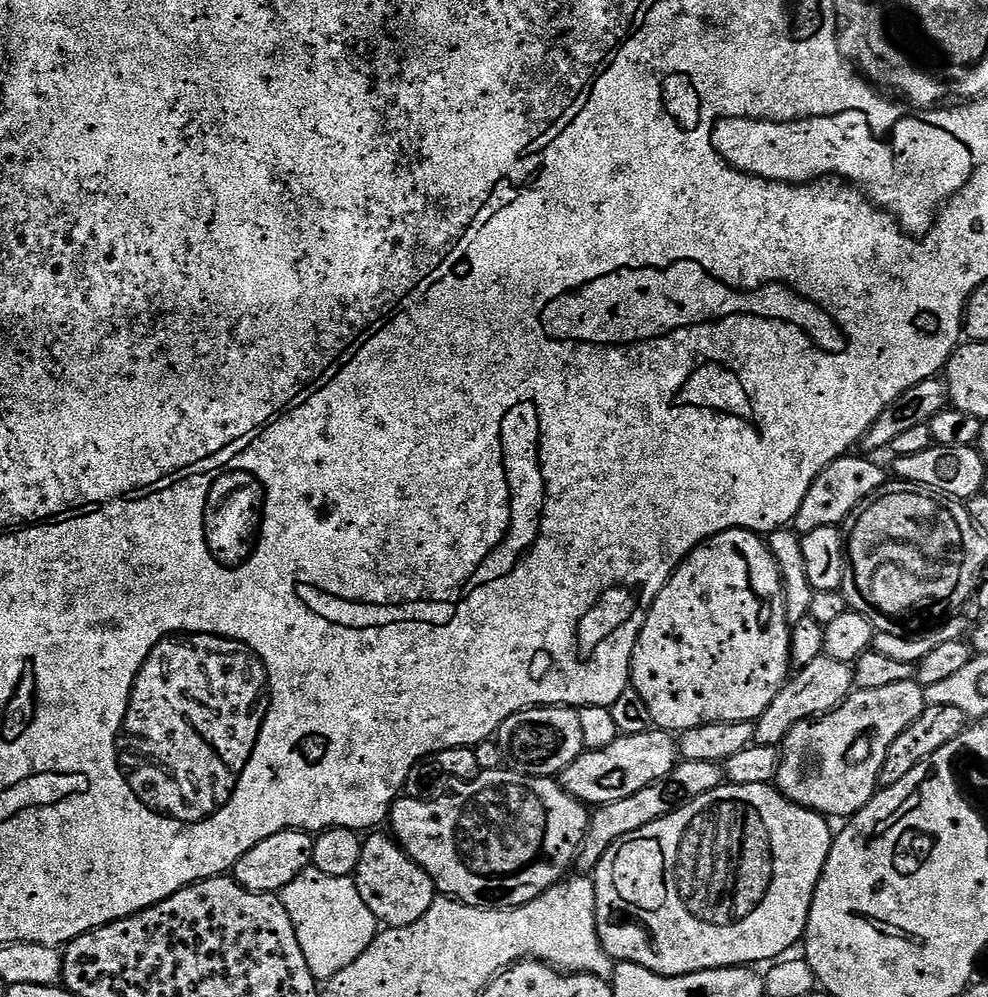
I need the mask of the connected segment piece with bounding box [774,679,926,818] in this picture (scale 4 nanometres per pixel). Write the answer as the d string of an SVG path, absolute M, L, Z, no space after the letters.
M915 679L906 682L894 682L894 686L881 686L879 690L861 688L853 691L845 704L818 716L814 720L803 720L790 730L784 740L780 752L780 769L776 771L775 787L787 800L793 800L798 806L811 808L825 818L844 816L851 818L870 803L878 791L880 771L890 754L890 746L894 746L894 738L902 734L902 730L916 721L925 710L924 687Z

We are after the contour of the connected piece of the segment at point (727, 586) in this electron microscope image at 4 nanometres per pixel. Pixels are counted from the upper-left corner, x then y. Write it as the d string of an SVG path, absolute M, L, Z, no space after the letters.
M731 528L694 549L652 603L634 646L630 684L646 702L659 731L682 734L703 724L759 720L788 683L793 668L792 628L780 567L763 535Z

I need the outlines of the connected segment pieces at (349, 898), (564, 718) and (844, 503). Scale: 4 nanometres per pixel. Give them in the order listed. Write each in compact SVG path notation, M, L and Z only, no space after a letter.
M309 866L279 893L279 898L286 906L286 914L290 914L290 922L294 922L298 946L302 946L302 954L306 954L306 962L317 981L332 980L346 966L362 958L376 940L377 918L370 914L370 906L362 902L353 877L330 878L330 874L322 874L322 870Z
M541 706L528 708L524 712L506 718L506 722L499 730L498 743L504 749L505 757L513 760L515 767L526 776L559 777L586 749L583 742L582 718L579 711L567 706Z
M849 454L839 456L830 466L826 466L802 500L794 521L795 531L803 534L810 530L822 530L822 526L834 528L843 525L843 520L847 521L869 496L875 496L886 483L886 476L872 460L875 459L864 454Z

